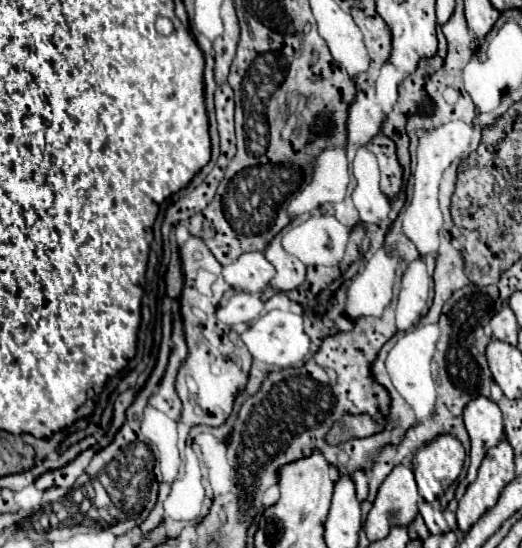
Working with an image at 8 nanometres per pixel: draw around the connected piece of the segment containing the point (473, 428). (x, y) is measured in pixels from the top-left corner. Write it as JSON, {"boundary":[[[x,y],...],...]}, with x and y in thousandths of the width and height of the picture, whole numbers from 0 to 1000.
{"boundary":[[[916,721],[912,728],[893,735],[889,772],[893,772],[893,783],[897,783],[897,794],[900,794],[900,805],[904,805],[900,852],[897,852],[893,872],[879,880],[870,911],[856,923],[856,929],[866,934],[875,931],[877,916],[897,885],[912,874],[912,859],[916,859],[920,841],[927,838],[931,823],[939,816],[946,816],[966,797],[962,750],[943,728],[935,728],[927,721]]]}

